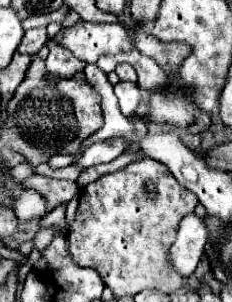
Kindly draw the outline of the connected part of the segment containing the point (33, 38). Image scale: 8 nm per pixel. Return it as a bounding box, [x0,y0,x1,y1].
[17,28,47,56]

